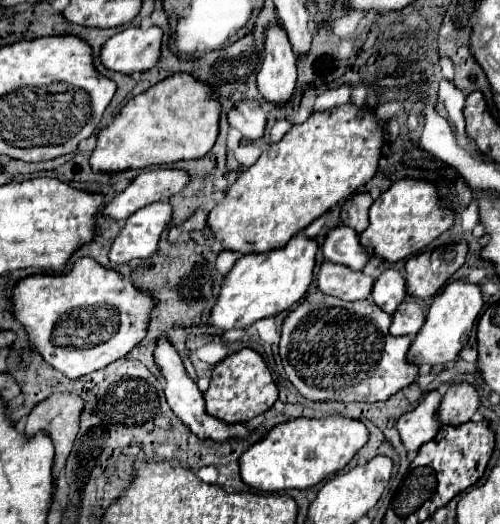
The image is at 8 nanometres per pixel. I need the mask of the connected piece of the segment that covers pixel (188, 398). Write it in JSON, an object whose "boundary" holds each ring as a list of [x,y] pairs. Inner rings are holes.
{"boundary":[[[161,333],[155,341],[155,363],[159,365],[161,369],[161,375],[165,379],[165,397],[167,397],[167,403],[169,407],[173,409],[173,413],[197,435],[197,437],[207,437],[207,439],[213,439],[213,441],[227,441],[231,437],[247,437],[251,431],[245,427],[245,425],[227,425],[225,421],[219,421],[211,415],[207,415],[205,411],[205,401],[203,401],[203,393],[197,389],[195,381],[187,375],[185,367],[183,367],[183,361],[181,361],[181,355],[177,353],[177,349],[171,345],[169,337],[165,333]]]}

